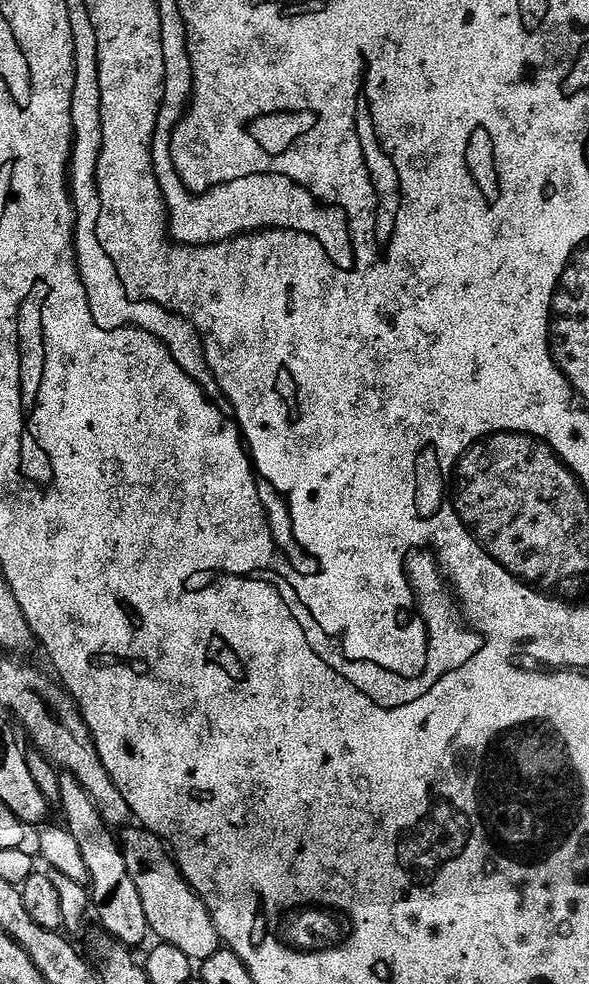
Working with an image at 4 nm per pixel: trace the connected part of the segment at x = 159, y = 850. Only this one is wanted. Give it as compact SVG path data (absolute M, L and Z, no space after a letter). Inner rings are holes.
M139 826L125 827L118 839L125 856L126 870L142 900L151 935L156 935L157 941L178 946L178 950L182 950L182 954L186 954L186 958L193 962L210 958L210 954L222 947L220 935L210 918L210 910L206 910L200 895L184 879L163 839Z

